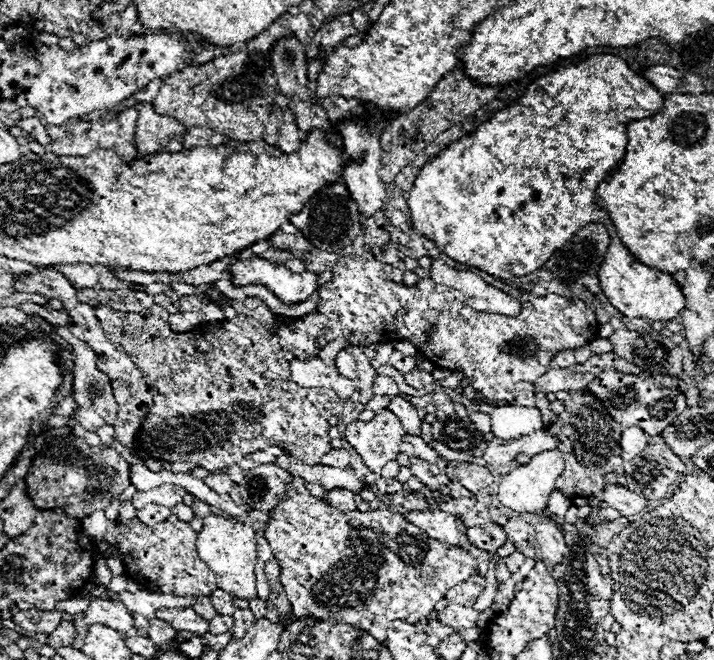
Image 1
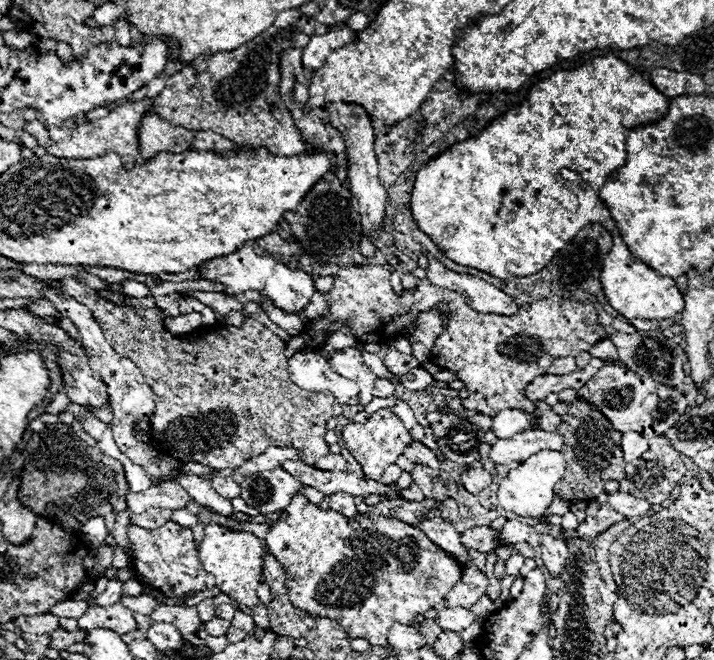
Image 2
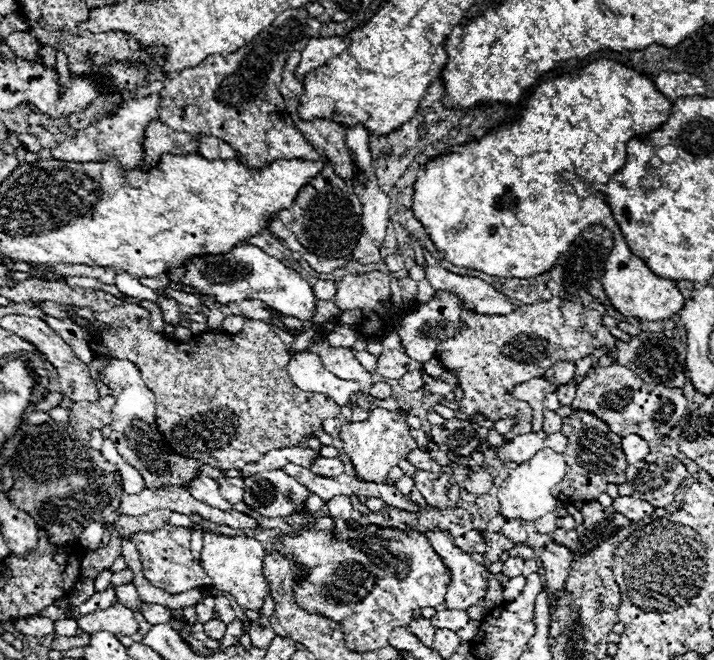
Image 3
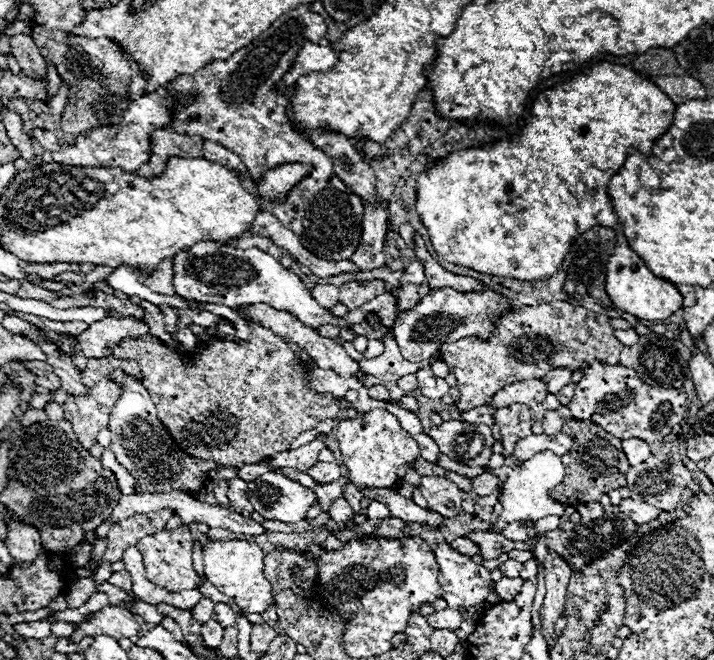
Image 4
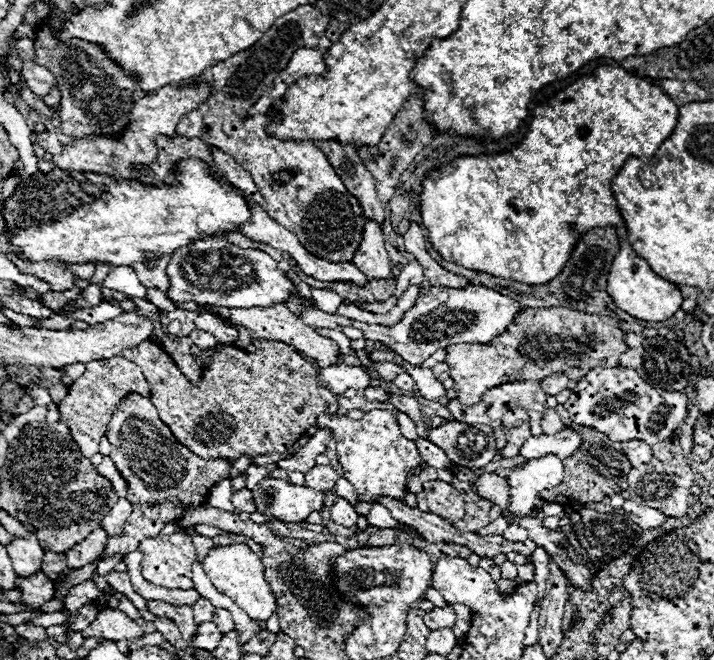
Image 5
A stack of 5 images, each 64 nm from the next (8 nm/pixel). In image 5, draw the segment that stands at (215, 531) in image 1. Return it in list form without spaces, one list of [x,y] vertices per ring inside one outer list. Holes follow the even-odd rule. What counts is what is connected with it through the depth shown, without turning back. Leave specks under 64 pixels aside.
[[[232,544],[232,546],[216,546],[208,552],[202,562],[206,576],[214,584],[214,588],[226,596],[230,596],[238,608],[242,608],[252,620],[266,622],[276,612],[274,594],[264,580],[264,566],[260,556],[256,556],[246,544]]]

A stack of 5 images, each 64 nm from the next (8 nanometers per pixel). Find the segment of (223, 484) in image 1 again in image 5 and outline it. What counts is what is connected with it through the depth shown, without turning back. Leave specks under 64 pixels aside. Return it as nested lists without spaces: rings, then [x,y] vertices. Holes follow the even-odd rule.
[[[242,488],[240,492],[232,494],[232,502],[234,502],[234,508],[238,512],[256,512],[256,506],[254,506],[254,500],[252,500],[252,492],[248,488]]]

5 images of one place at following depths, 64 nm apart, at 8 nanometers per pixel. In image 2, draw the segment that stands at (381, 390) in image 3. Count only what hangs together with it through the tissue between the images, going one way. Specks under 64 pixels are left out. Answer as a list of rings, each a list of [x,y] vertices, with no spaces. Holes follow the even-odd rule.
[[[376,380],[376,386],[374,386],[374,396],[378,398],[386,398],[386,396],[394,396],[394,384],[390,380]]]

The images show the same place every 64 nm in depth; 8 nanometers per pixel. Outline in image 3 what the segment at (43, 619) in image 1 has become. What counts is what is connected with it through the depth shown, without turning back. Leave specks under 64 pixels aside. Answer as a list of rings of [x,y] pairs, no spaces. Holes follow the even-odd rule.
[[[20,618],[14,622],[14,626],[24,636],[36,636],[36,638],[42,638],[54,632],[54,622],[50,618]]]

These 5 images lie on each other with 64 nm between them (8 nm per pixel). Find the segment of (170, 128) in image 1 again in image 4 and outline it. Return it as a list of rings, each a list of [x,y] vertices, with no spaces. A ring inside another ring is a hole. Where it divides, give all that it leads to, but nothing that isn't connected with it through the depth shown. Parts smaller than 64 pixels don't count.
[[[160,128],[152,134],[152,156],[150,156],[150,168],[156,176],[160,176],[166,168],[166,162],[170,156],[186,156],[186,158],[202,158],[204,140],[200,136],[186,136],[176,134],[172,128]]]

